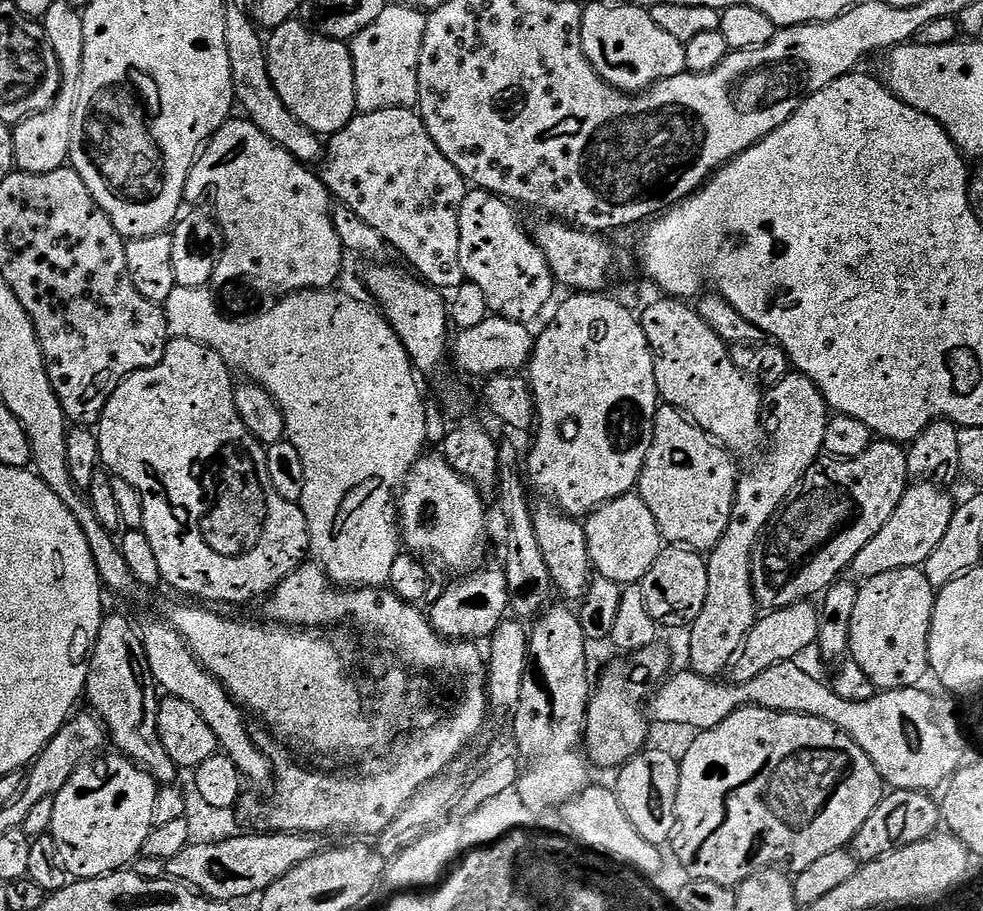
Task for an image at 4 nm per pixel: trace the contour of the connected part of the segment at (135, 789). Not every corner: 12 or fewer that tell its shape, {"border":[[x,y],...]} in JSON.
{"border":[[89,759],[54,796],[73,881],[127,869],[154,826],[155,778]]}

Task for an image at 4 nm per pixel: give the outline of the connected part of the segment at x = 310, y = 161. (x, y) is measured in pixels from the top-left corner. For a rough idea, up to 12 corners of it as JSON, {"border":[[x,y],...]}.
{"border":[[238,5],[226,14],[236,104],[302,164],[321,137],[286,108],[270,78],[265,37]]}

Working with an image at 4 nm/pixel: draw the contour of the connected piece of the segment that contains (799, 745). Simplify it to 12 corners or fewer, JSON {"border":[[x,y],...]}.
{"border":[[743,708],[680,760],[670,849],[735,889],[884,800],[838,726]]}

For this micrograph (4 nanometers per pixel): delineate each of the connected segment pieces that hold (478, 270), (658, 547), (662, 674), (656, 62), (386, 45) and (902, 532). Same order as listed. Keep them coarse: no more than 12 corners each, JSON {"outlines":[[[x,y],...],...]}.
{"outlines":[[[469,191],[458,218],[465,281],[489,313],[532,322],[558,285],[515,211]],[[639,494],[584,524],[593,569],[621,586],[643,581],[662,551]],[[669,653],[614,665],[588,701],[583,749],[616,770],[645,751],[647,680],[663,681]],[[587,5],[582,50],[635,94],[686,71],[686,50],[634,6]],[[389,3],[350,42],[356,111],[415,109],[427,15]],[[909,486],[890,522],[862,546],[865,581],[920,568],[950,526],[954,500]]]}

